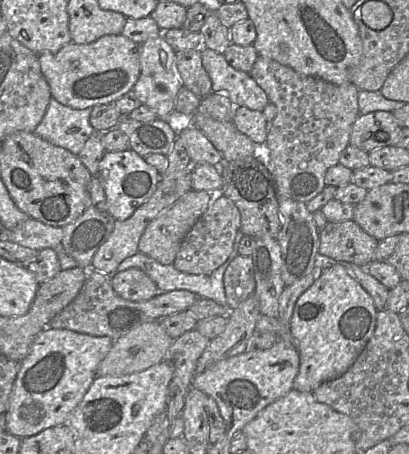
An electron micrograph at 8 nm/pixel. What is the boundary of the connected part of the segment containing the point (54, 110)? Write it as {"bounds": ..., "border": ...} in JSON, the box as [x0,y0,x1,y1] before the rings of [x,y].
{"bounds":[34,97,95,155],"border":[[[51,97],[45,115],[34,133],[78,155],[87,139],[95,132],[89,122],[91,109],[71,108]]]}

